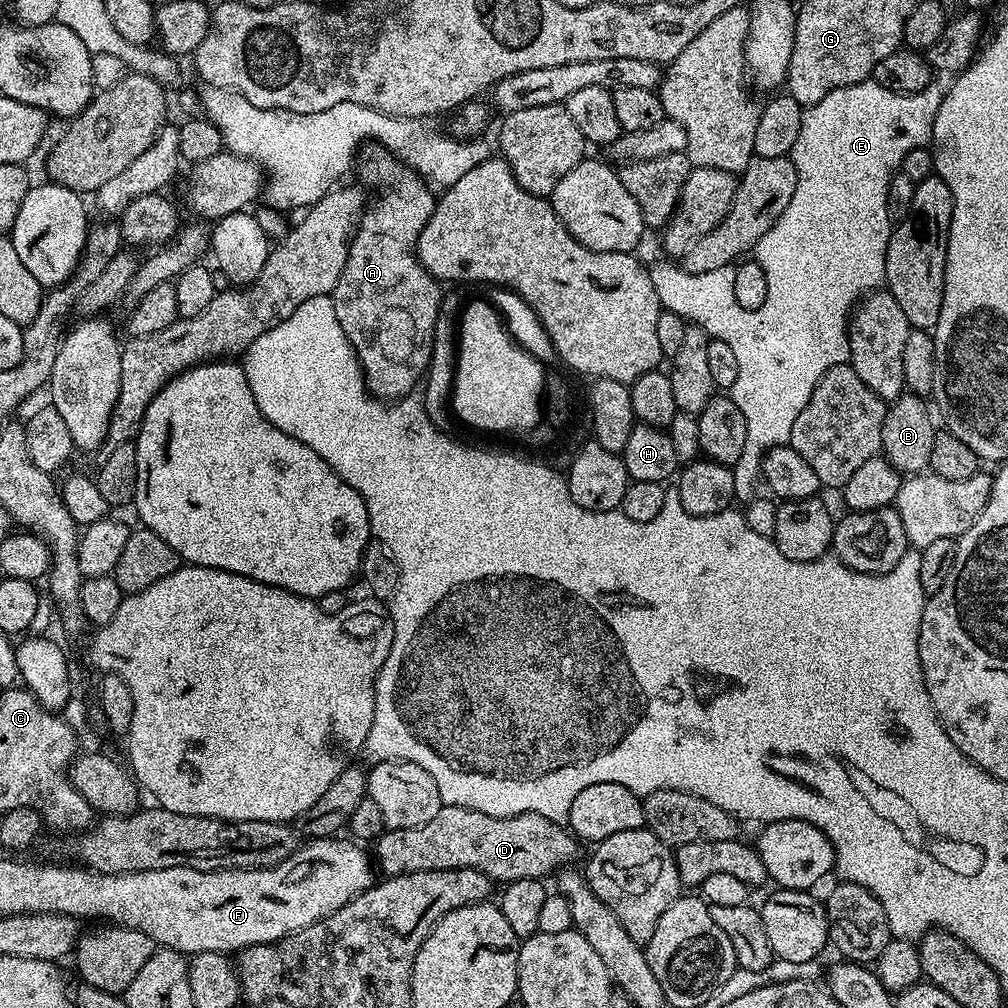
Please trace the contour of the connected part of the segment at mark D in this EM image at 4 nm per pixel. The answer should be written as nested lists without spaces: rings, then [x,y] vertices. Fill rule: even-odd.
[[[445,804],[426,826],[381,832],[374,847],[375,867],[379,871],[381,868],[385,877],[469,868],[486,874],[494,882],[507,882],[551,877],[573,863],[578,841],[567,827],[555,824],[550,818],[542,818],[542,814],[487,816],[478,810]]]

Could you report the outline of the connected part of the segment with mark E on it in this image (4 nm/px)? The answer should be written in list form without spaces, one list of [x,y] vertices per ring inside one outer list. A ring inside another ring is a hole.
[[[871,78],[842,86],[838,90],[830,90],[826,98],[817,104],[809,104],[804,108],[804,117],[802,118],[802,130],[798,130],[798,142],[794,142],[790,158],[794,162],[794,170],[798,170],[798,186],[794,186],[794,198],[790,198],[790,206],[782,210],[782,218],[762,234],[762,238],[756,243],[754,249],[754,259],[762,266],[762,271],[766,273],[766,302],[758,306],[758,310],[742,310],[738,306],[738,301],[734,299],[734,290],[731,283],[726,282],[725,269],[706,270],[706,274],[690,274],[685,272],[683,267],[672,264],[656,264],[648,268],[650,282],[654,282],[654,290],[660,299],[660,306],[663,311],[673,312],[684,317],[685,321],[694,323],[699,326],[704,333],[711,339],[726,342],[730,350],[734,350],[734,359],[738,362],[738,378],[734,378],[734,386],[730,390],[733,402],[742,410],[742,418],[746,418],[746,446],[742,450],[742,458],[731,465],[734,474],[734,494],[736,500],[747,502],[757,495],[756,483],[761,483],[760,467],[764,461],[764,455],[768,449],[776,447],[778,444],[788,444],[792,438],[792,427],[798,418],[798,414],[810,402],[810,394],[814,394],[814,386],[836,364],[849,363],[848,358],[848,322],[857,305],[870,292],[883,289],[885,287],[884,279],[886,278],[886,246],[892,237],[894,219],[887,210],[887,188],[890,182],[903,165],[906,154],[910,154],[913,148],[924,146],[932,139],[934,130],[934,118],[938,114],[938,106],[942,106],[942,98],[945,94],[943,87],[939,88],[939,83],[933,82],[926,86],[918,94],[894,94],[894,90],[886,90],[886,86],[878,86],[878,82]]]

